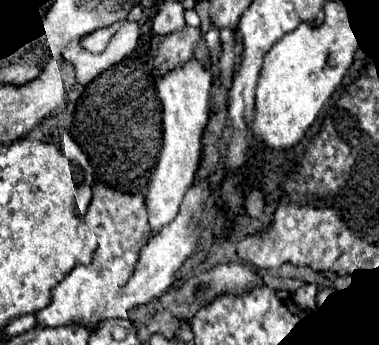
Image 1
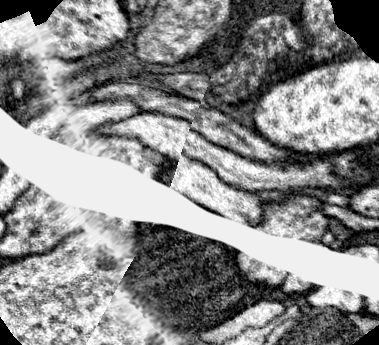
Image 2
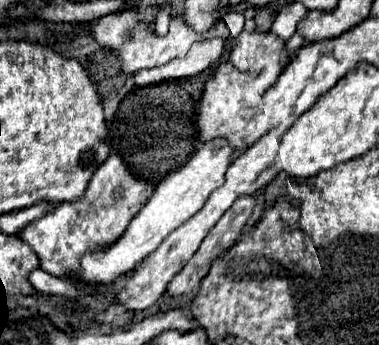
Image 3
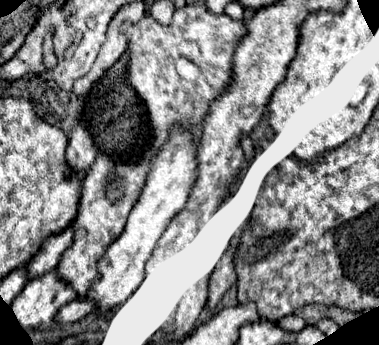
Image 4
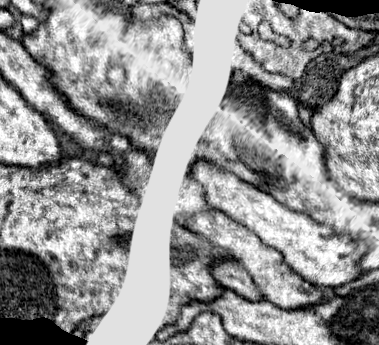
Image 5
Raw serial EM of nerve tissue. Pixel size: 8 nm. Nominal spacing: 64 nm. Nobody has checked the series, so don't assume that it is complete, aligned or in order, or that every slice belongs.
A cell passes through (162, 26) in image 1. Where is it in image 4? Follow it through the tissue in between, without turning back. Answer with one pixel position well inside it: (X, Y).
(162, 10)

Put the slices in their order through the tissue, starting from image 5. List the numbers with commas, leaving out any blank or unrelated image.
5, 4, 3, 2, 1

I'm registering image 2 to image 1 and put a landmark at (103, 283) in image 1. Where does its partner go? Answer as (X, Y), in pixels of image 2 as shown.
(50, 221)

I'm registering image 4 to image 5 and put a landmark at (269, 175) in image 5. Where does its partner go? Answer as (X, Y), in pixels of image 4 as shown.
(117, 199)

